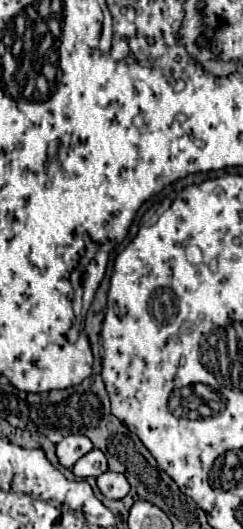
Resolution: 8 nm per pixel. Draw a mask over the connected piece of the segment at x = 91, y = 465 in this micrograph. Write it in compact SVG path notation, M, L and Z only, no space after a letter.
M93 449L89 451L87 455L83 455L75 467L73 467L73 473L79 477L79 479L85 479L85 477L99 477L101 473L107 471L107 457L99 451L99 449Z

